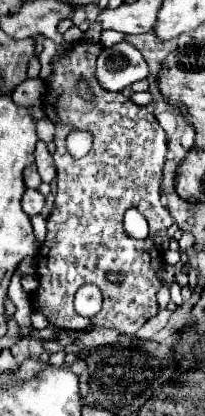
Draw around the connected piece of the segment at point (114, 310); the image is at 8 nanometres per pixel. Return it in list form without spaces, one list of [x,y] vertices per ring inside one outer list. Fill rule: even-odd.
[[[91,41],[73,43],[57,61],[53,61],[51,65],[53,73],[47,79],[45,99],[51,103],[43,103],[43,107],[45,107],[47,119],[53,121],[55,125],[57,151],[53,159],[57,165],[57,197],[55,197],[55,207],[51,215],[47,217],[45,243],[35,255],[35,271],[39,279],[39,289],[31,295],[31,303],[37,311],[41,311],[49,319],[49,323],[63,329],[83,331],[89,325],[99,325],[99,327],[117,329],[119,333],[125,333],[125,335],[135,335],[143,327],[143,323],[151,319],[153,315],[157,315],[159,311],[157,291],[161,289],[161,279],[157,273],[163,271],[165,257],[155,247],[153,235],[159,229],[167,229],[173,225],[173,217],[169,209],[163,207],[161,191],[159,191],[159,179],[161,179],[161,171],[163,171],[163,163],[167,155],[167,137],[159,121],[155,119],[153,113],[149,113],[147,107],[141,107],[133,103],[131,99],[125,99],[121,91],[105,91],[97,83],[97,77],[93,75],[93,71],[95,71],[95,61],[101,49],[103,49],[101,43],[91,43]],[[79,77],[87,77],[97,97],[95,103],[83,103],[79,99],[75,91],[75,83]],[[73,131],[87,131],[93,135],[93,147],[81,159],[71,157],[71,153],[65,147],[65,139]],[[131,207],[135,207],[149,223],[149,237],[143,241],[135,241],[127,237],[123,231],[123,213]],[[109,273],[119,273],[123,277],[121,283],[109,283],[107,279]],[[85,283],[97,285],[103,293],[103,309],[91,319],[77,315],[73,309],[73,297],[77,289]]]

